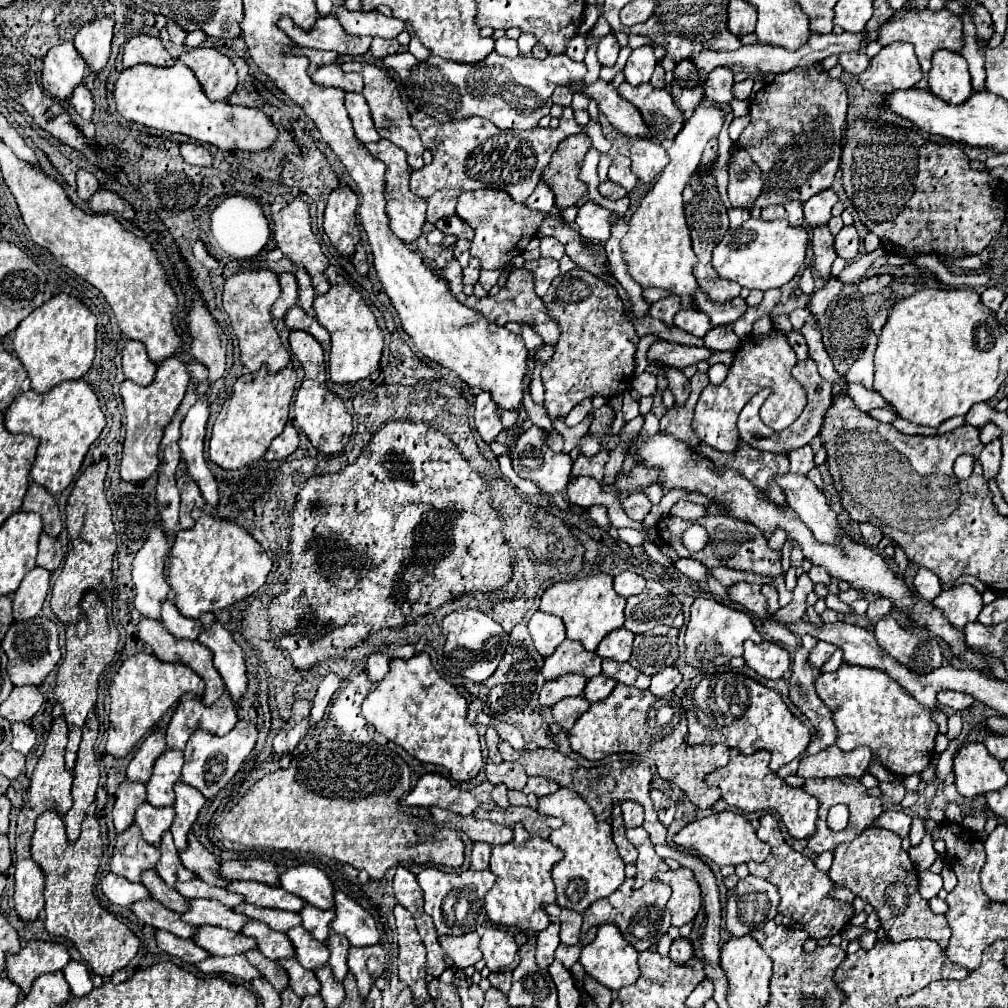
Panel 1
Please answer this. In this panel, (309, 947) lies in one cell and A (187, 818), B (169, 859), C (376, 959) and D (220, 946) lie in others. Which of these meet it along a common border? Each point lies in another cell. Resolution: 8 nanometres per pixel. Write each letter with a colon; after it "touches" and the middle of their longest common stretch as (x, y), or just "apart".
A: apart
B: apart
C: apart
D: apart

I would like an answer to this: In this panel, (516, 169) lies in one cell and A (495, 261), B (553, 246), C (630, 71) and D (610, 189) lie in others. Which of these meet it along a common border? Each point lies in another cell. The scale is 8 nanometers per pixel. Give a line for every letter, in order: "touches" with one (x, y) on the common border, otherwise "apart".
A: touches (487, 188)
B: apart
C: apart
D: apart

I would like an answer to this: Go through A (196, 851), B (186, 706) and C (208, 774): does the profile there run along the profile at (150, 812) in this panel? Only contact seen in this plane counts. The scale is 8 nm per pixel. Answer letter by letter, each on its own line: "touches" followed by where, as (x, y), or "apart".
A: apart
B: apart
C: apart

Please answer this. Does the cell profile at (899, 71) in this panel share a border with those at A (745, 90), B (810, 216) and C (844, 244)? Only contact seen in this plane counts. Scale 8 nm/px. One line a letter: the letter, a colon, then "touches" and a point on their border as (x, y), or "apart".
A: apart
B: apart
C: apart

